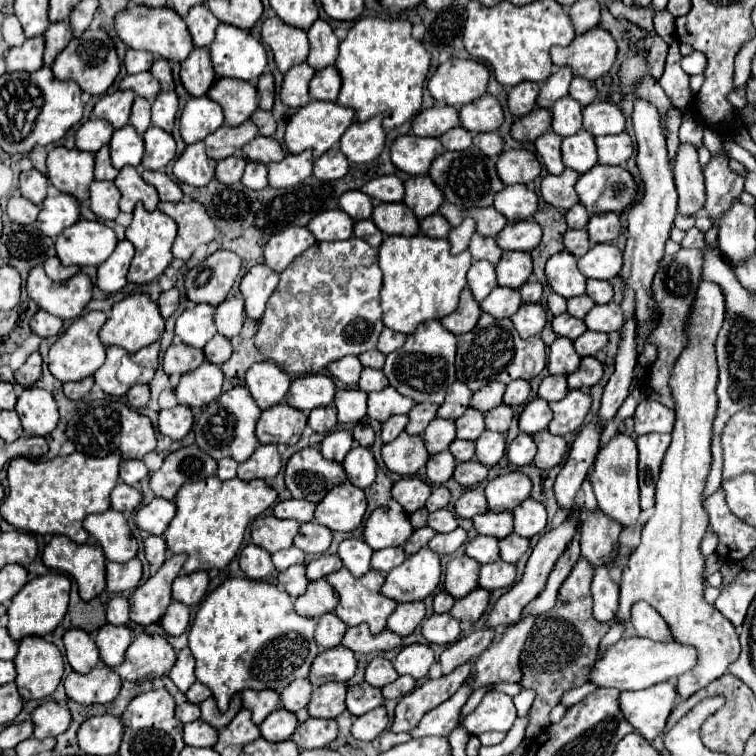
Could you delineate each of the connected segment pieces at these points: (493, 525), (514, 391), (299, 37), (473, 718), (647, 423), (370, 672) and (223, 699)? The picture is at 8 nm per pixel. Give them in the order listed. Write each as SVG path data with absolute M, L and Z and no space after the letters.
M485 512L473 516L473 526L479 534L483 536L493 536L493 538L505 538L507 534L513 532L513 518L511 514L495 514L495 512Z
M515 380L507 386L507 390L503 394L503 402L507 406L521 406L521 404L527 402L529 390L531 390L531 386L529 386L527 380Z
M265 18L261 24L261 38L271 48L277 68L285 74L291 66L305 62L309 42L305 30L287 26L281 18Z
M491 690L483 696L481 704L463 718L463 730L469 736L479 736L489 730L499 730L499 732L509 732L517 718L517 710L513 704L513 698Z
M645 398L639 406L637 412L633 416L635 420L635 434L643 436L643 434L653 434L653 432L671 432L673 430L673 410Z
M381 656L373 658L365 670L365 682L369 682L371 686L377 686L377 688L383 688L385 684L391 684L397 680L397 672L393 668L393 664Z
M229 578L203 600L191 624L189 648L191 654L195 656L195 676L213 692L221 712L227 710L233 694L243 692L247 688L253 690L271 688L281 692L293 680L307 678L309 668L317 656L313 630L315 630L315 620L299 616L293 610L293 602L285 590L279 590L269 582L259 582L249 578Z

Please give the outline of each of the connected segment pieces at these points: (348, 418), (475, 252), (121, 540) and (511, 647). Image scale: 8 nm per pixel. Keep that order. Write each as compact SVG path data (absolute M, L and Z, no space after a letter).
M337 390L335 408L339 412L339 422L361 422L367 410L367 394L361 390Z
M475 234L471 238L469 244L469 252L473 256L473 260L489 260L493 266L497 266L503 250L499 250L499 246L495 246L493 238L485 238L481 234Z
M107 510L103 514L87 516L83 528L93 536L103 552L105 558L111 562L127 562L137 554L137 540L131 534L131 528L123 514L115 510Z
M525 616L519 622L503 628L499 638L495 638L491 646L477 658L477 680L473 682L473 688L499 682L519 682L523 678L519 656L529 636L529 630L535 624L535 618L537 616Z

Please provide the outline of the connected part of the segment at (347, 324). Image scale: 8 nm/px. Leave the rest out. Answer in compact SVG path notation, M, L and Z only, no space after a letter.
M355 236L343 242L317 242L299 254L291 266L281 272L281 282L269 298L263 318L259 320L259 330L255 334L255 346L259 352L289 374L315 374L347 354L373 350L383 330L379 310L381 270L377 260L377 250Z

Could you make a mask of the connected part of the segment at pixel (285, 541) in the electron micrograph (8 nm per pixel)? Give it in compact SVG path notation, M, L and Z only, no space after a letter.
M259 516L251 524L251 542L273 554L277 550L291 548L297 530L299 524L295 520L277 520L275 516Z

